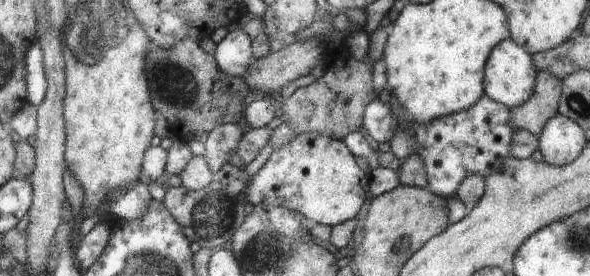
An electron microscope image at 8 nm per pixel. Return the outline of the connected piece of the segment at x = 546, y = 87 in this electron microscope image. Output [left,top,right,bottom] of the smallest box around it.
[510,71,562,137]

